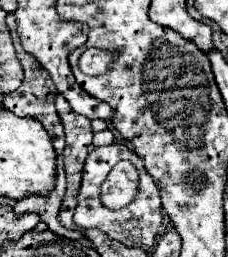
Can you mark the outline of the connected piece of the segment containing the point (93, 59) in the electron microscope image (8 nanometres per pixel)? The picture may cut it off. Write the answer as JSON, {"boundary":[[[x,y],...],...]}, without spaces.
{"boundary":[[[89,48],[83,56],[81,56],[81,60],[79,60],[79,64],[81,64],[81,70],[85,72],[85,74],[89,74],[89,76],[99,76],[99,74],[103,74],[105,70],[109,70],[109,62],[113,60],[113,56],[109,54],[109,52],[105,52],[105,50],[97,50],[97,48]]]}

